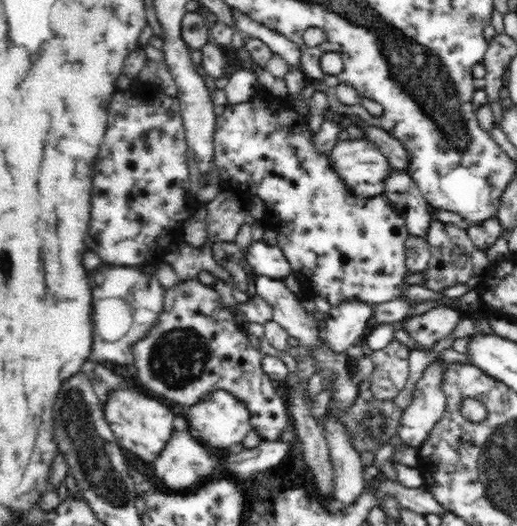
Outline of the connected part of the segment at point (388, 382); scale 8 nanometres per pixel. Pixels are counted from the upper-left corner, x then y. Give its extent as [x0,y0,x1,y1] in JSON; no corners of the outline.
[369,340,410,401]

